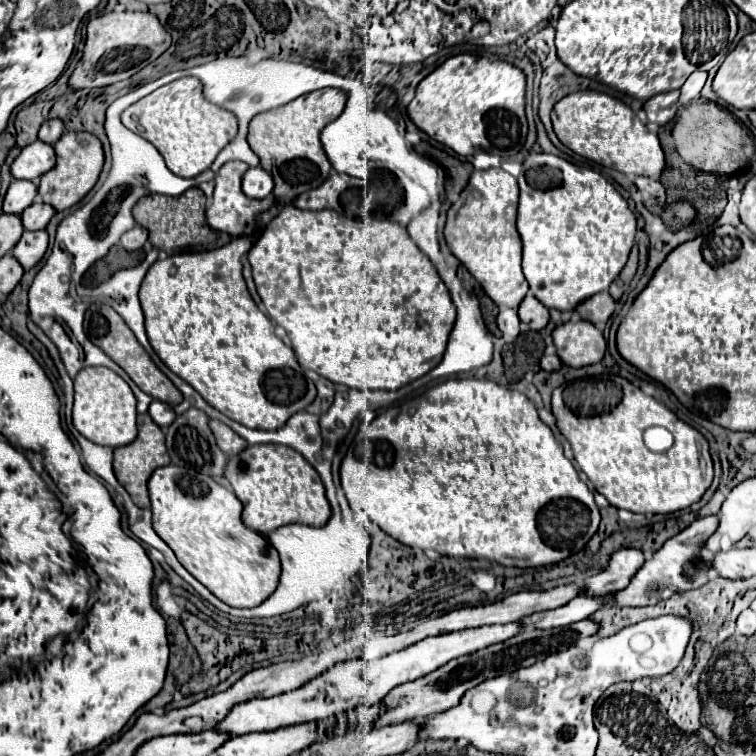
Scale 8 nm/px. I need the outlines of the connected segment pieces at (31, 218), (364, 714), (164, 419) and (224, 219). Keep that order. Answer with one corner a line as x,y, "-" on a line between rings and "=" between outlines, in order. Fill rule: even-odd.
38,200
22,212
22,224
26,230
40,230
40,228
48,226
48,222
54,214
56,214
56,210
50,204
=
372,706
372,708
356,708
354,710
354,718
356,718
356,726
362,726
362,728
372,728
372,722
376,720
376,716
380,714
380,706
=
154,400
154,402
150,404
148,414
150,414
152,420
154,420
158,426
162,426
162,428
170,426
170,424
174,422
174,418
176,418
174,408
172,408
170,404
166,404
166,402
160,402
160,400
=
228,162
220,168
220,172
216,174
214,182
216,182
216,188
214,188
214,202
212,206
206,209
206,222
214,228
214,230
220,230
220,232
228,232
232,237
249,236
256,234
255,231
261,231
261,223
258,221
257,216
267,211
275,199
272,196
266,197
262,200
248,198
241,189
242,175
248,170
246,164
242,162

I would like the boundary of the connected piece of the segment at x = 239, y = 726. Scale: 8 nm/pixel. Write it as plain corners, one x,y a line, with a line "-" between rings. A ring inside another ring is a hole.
344,662
344,664
336,664
330,670
322,672
320,676
312,678
310,682
300,686
298,690
290,690
290,692
272,696
272,698
264,698
264,700
256,698
250,702
242,702
242,706
234,706
230,716
226,716
226,720
222,720
222,724
218,724
216,728
228,730
234,736
242,736
242,734
250,734
250,732
276,730
280,726
292,726
292,724
302,724
302,722
310,722
310,720
330,718
338,712
354,708
358,702
360,702
360,696
358,696
356,664
-
352,666
354,666
354,680
348,678

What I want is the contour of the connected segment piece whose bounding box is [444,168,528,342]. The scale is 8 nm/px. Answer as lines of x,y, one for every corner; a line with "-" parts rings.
488,168
476,170
470,176
468,186
460,192
460,198
450,206
444,228
446,244
452,250
452,254
470,270
470,274
480,282
484,292
500,308
496,324
502,330
506,342
514,342
520,334
520,318
518,312
512,309
519,307
528,292
528,282
520,266
522,242
516,230
516,216
518,216
516,178
504,172
502,168

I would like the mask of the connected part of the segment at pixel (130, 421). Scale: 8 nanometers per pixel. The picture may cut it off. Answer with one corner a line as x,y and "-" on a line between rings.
86,368
78,372
78,376
74,378
72,422
84,438
110,448
126,446
138,436
136,416
138,412
134,392
116,372
112,372
110,368

